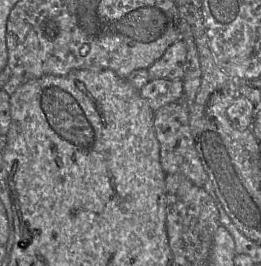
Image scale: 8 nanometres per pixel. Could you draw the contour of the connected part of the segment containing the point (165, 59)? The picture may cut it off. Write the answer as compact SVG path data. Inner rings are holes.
M178 39L148 68L149 79L182 79L186 59L186 44L182 39Z

